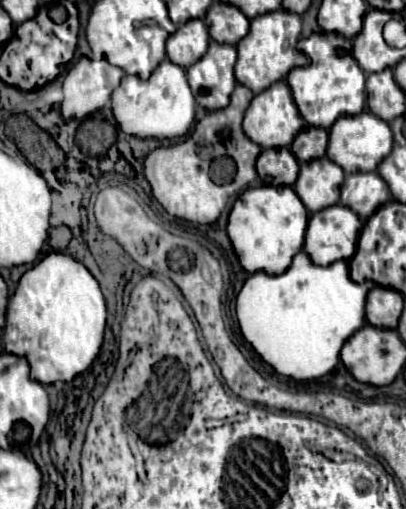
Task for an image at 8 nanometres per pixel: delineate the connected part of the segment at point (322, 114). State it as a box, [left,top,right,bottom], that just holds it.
[288,33,366,129]

